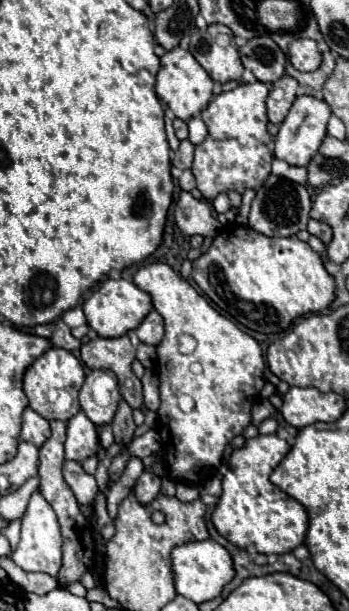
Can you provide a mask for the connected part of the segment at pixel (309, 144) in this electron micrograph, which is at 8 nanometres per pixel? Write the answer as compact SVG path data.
M298 96L274 138L274 158L284 160L290 166L308 166L310 158L318 152L318 146L326 136L326 122L330 116L332 110L324 100L316 100L314 96Z

